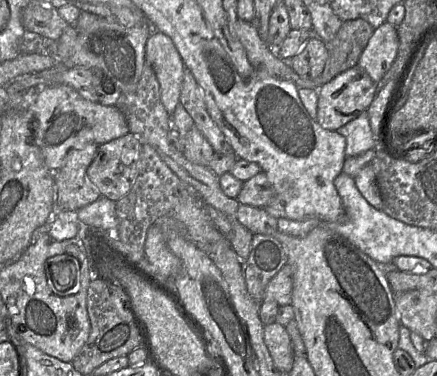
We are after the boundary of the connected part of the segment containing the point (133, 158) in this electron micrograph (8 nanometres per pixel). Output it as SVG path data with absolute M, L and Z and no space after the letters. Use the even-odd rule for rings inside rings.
M129 132L99 146L87 175L102 196L117 202L130 191L138 175L142 144Z

